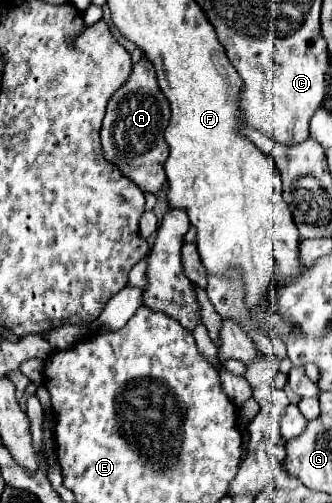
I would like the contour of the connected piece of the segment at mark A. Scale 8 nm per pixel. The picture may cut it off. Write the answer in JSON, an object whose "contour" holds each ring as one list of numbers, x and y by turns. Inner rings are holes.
{"contour":[[147,57,133,65,133,71,125,85,109,99,107,113,101,127,103,155,109,163,115,163,133,183,145,193,157,193,165,183,163,163,169,155,169,145,163,139,171,109,169,101,161,93,155,77,155,67]]}

